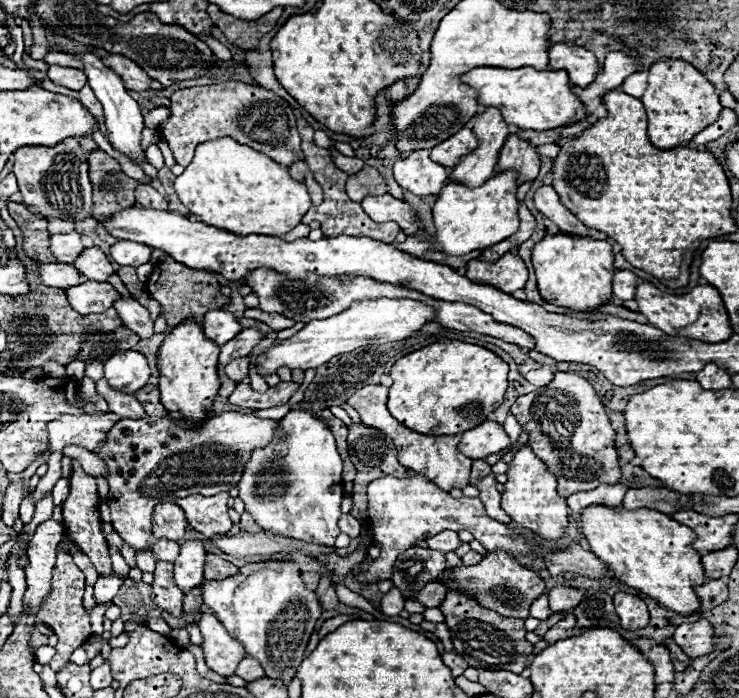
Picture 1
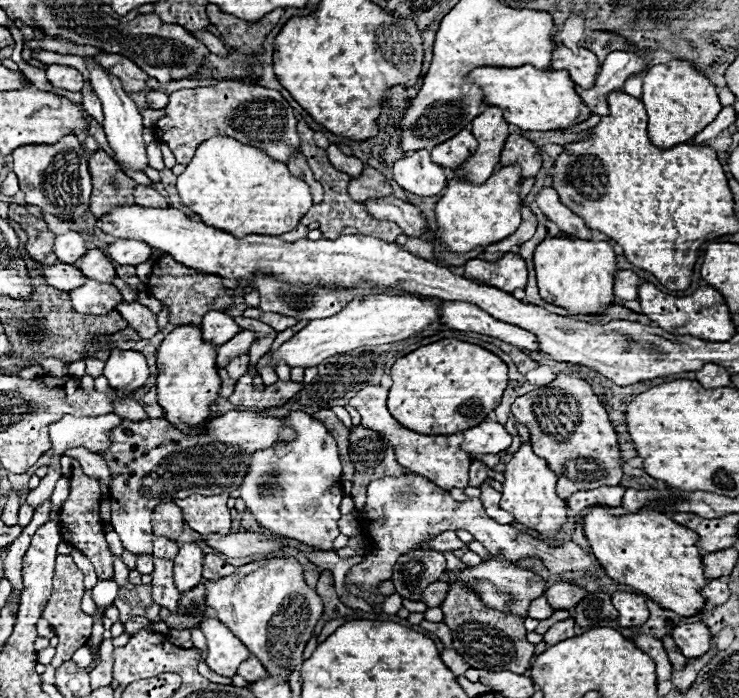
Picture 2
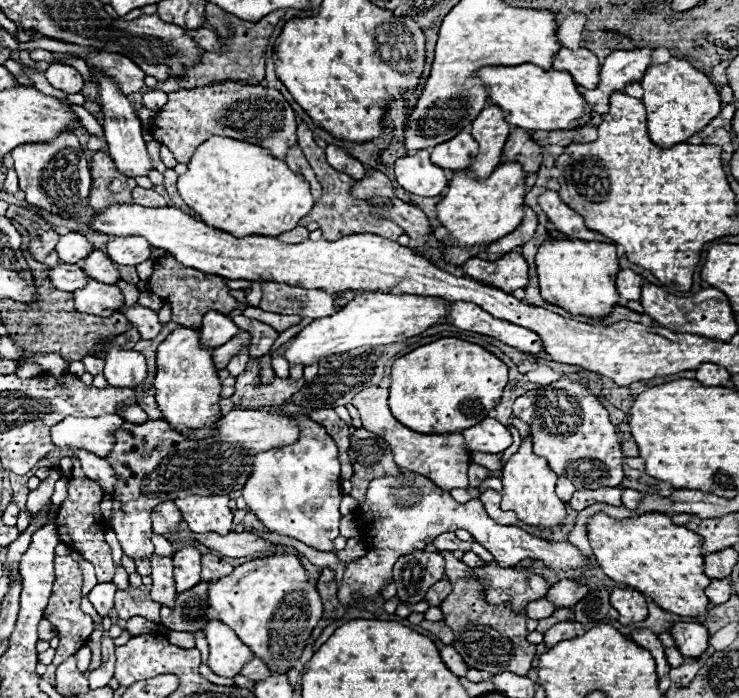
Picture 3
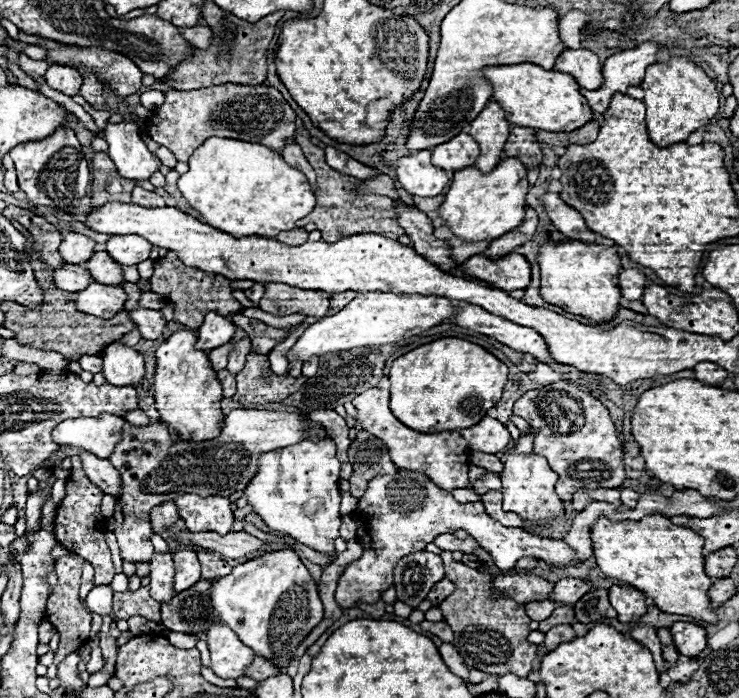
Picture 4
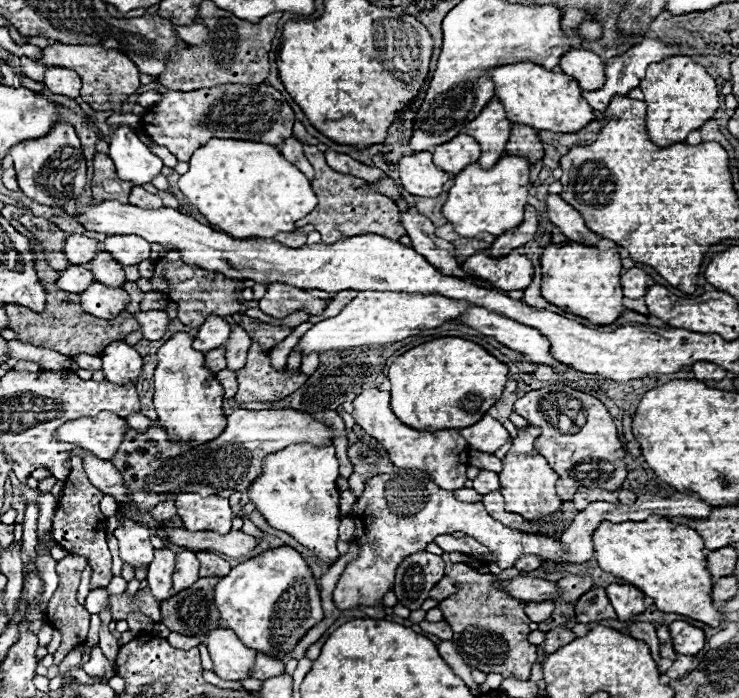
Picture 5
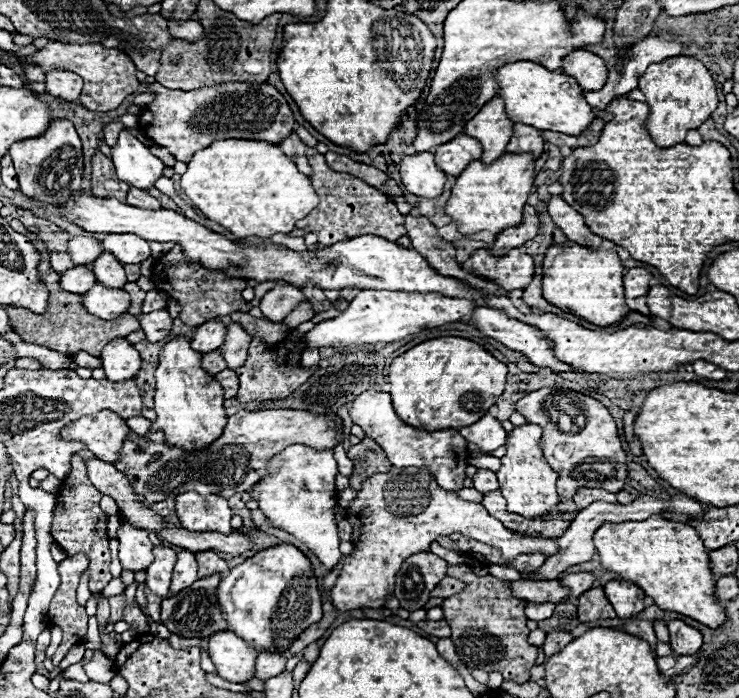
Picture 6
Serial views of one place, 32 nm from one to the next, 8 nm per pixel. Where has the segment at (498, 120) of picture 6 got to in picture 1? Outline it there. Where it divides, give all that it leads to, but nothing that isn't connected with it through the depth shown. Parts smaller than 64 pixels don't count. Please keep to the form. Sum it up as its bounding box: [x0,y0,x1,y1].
[450,110,510,186]

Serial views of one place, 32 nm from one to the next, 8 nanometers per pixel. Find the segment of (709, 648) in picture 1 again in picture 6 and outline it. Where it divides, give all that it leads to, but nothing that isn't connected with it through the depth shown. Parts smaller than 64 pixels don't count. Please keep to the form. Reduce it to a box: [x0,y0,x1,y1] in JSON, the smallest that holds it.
[668,620,702,654]

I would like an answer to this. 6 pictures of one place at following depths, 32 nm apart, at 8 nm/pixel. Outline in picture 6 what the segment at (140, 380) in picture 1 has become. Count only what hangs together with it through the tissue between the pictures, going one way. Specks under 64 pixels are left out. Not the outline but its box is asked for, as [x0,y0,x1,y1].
[100,338,142,382]

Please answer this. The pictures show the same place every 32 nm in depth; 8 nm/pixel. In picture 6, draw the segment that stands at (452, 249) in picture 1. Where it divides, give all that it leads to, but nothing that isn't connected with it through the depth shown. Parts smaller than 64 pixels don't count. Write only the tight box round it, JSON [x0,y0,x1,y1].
[446,154,534,236]

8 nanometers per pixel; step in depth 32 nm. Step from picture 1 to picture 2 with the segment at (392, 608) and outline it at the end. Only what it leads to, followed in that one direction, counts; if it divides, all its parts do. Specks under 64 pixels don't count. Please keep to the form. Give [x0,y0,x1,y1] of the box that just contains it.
[382,592,402,615]

